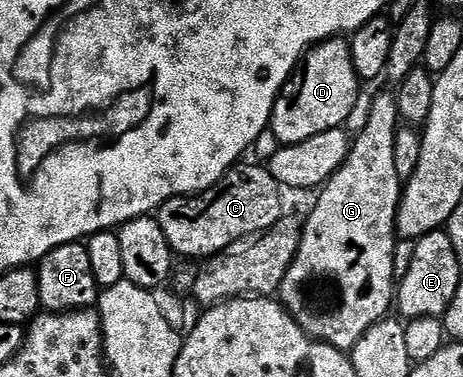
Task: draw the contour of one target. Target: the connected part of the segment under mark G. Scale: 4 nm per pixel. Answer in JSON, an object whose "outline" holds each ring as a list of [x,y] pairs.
{"outline":[[[395,93],[380,94],[373,100],[360,135],[355,135],[348,159],[334,177],[324,183],[316,207],[309,212],[308,222],[306,218],[303,223],[300,247],[278,291],[283,305],[312,337],[329,342],[345,352],[351,351],[371,326],[389,317],[398,293],[398,279],[395,276],[398,241],[396,213],[400,207],[402,180],[398,176],[394,144],[401,122]]]}

